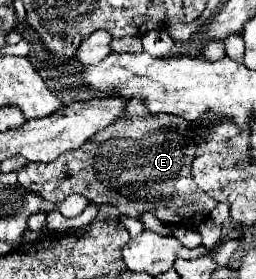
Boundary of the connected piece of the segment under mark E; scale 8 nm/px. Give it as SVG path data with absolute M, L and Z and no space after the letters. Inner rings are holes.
M141 101L127 103L119 121L101 129L79 149L71 149L51 163L25 163L17 171L19 185L41 193L55 205L77 193L97 205L115 205L125 217L141 217L147 211L135 213L137 201L139 205L149 203L153 207L151 213L167 225L199 225L217 203L193 185L191 179L191 163L197 151L193 123L179 117L145 113Z

